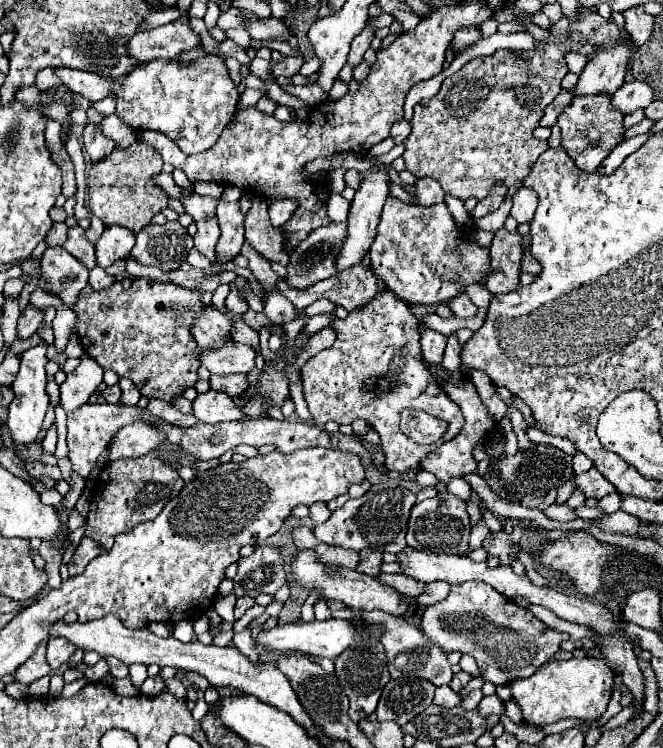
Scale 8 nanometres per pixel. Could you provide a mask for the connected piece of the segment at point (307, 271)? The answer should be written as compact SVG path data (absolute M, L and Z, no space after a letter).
M328 224L316 228L308 238L290 252L288 276L284 278L292 288L308 288L324 278L336 276L336 246L344 242L346 224Z

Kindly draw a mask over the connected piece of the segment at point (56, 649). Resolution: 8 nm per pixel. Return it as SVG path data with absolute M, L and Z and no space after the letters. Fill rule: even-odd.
M50 638L48 640L48 650L46 650L46 660L52 670L58 670L62 664L68 662L68 658L74 654L76 646L64 638Z

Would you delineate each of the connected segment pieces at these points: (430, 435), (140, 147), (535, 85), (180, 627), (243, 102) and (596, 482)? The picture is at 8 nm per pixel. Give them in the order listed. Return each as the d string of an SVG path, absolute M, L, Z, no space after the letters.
M404 410L400 414L400 430L416 444L434 444L444 436L446 422L442 422L440 418L428 416L426 412Z
M132 142L128 148L116 146L114 152L104 158L104 162L96 162L88 172L88 208L94 216L98 216L106 226L118 224L132 232L140 232L150 220L168 206L168 194L152 182L152 178L162 170L160 152L146 142Z
M580 8L578 20L560 18L548 28L550 34L562 34L568 38L566 44L554 44L554 42L538 42L538 48L530 52L530 58L516 56L512 50L498 50L492 56L474 58L470 60L462 70L452 74L442 82L440 92L434 98L422 100L414 108L412 116L412 134L404 140L406 152L406 168L420 180L424 176L434 178L440 182L442 190L456 198L478 198L484 200L494 184L500 180L508 188L514 184L522 184L522 180L528 176L532 162L538 160L538 156L548 148L546 142L536 140L532 136L534 128L538 126L538 120L544 114L544 108L556 98L560 92L560 80L570 72L566 64L566 54L572 50L570 46L576 44L602 44L604 48L610 48L616 38L620 38L622 30L614 24L604 20L598 12L590 8Z
M182 620L181 623L177 623L174 626L174 637L184 643L191 641L194 631L193 631L193 621L192 620Z
M246 88L246 90L244 90L241 94L239 107L247 108L250 105L255 105L261 97L262 94L259 90Z
M590 468L584 474L578 474L576 476L576 486L584 490L586 498L598 498L598 500L616 492L616 488L596 468Z

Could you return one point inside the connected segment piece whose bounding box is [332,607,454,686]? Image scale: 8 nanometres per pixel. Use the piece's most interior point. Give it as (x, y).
(410, 653)

